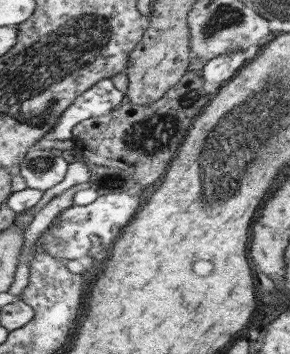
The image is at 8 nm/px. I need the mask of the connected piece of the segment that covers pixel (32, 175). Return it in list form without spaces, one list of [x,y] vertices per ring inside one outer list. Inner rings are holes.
[[[34,147],[19,165],[19,174],[26,179],[27,188],[44,192],[64,179],[69,163],[62,156],[55,156],[51,150]]]

